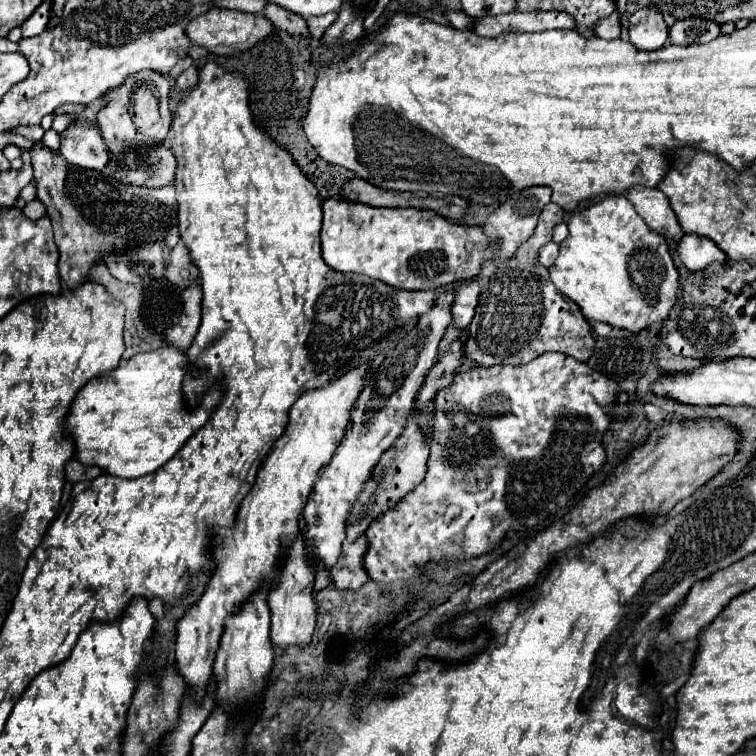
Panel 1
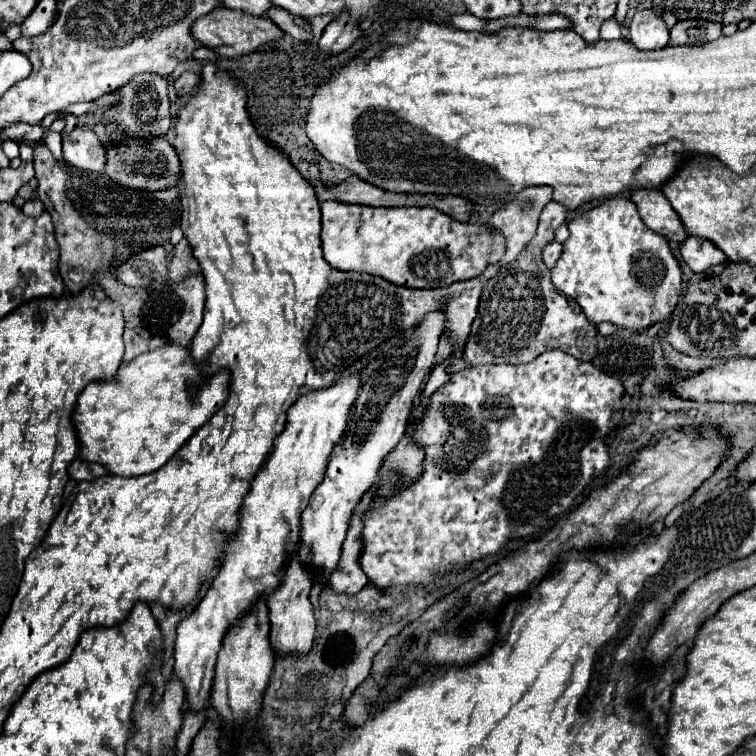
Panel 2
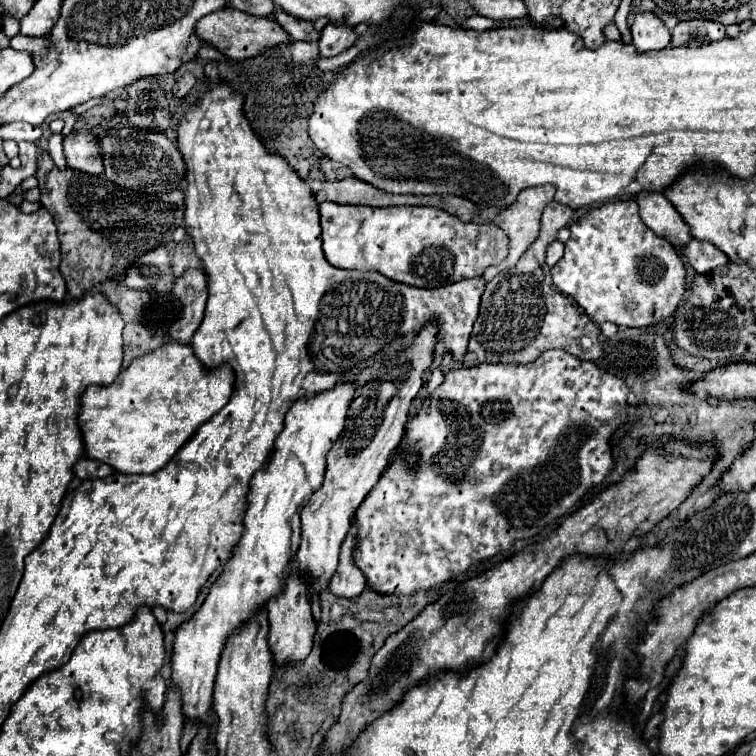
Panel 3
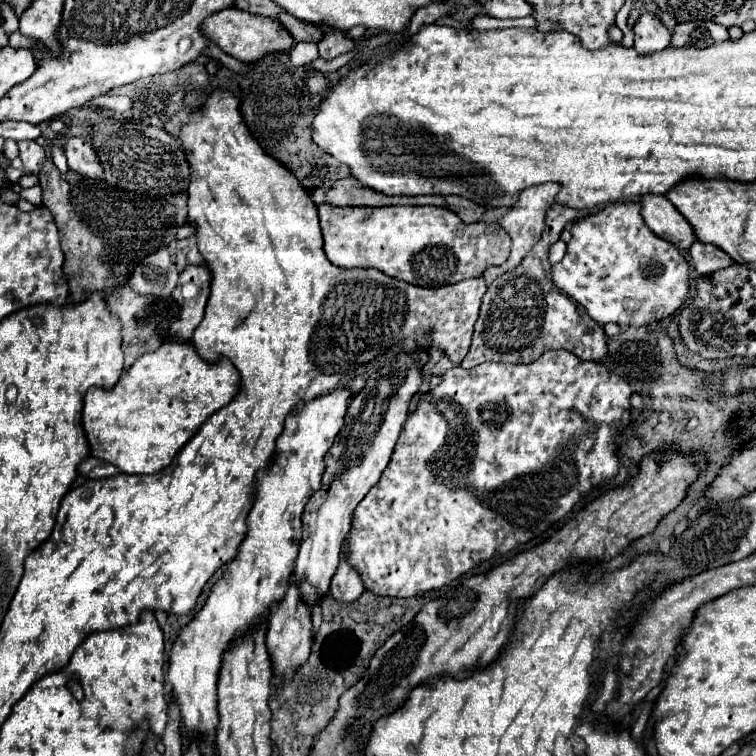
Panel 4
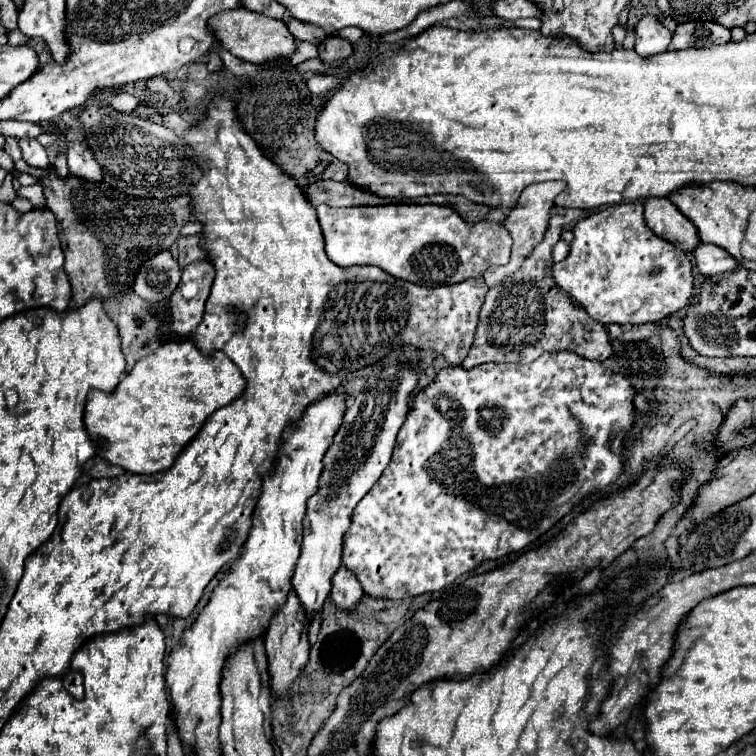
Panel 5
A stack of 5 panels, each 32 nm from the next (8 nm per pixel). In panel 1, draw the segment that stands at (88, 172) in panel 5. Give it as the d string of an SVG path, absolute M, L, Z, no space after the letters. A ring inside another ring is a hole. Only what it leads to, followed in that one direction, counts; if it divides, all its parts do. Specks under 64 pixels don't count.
M74 124L60 134L60 154L70 164L80 168L104 170L108 162L108 150L102 136L90 124Z

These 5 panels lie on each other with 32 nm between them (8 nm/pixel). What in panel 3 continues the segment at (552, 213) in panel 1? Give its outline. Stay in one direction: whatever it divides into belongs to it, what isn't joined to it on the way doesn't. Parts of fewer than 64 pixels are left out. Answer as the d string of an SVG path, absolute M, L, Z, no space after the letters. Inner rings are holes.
M558 202L548 204L542 216L538 240L520 258L516 268L502 272L486 284L480 304L480 316L476 318L468 352L464 356L464 368L472 368L482 362L528 364L550 348L562 348L580 360L598 360L604 354L600 342L600 326L586 314L582 314L582 308L568 300L568 296L564 296L548 280L548 264L544 260L544 252L548 244L556 240L558 230L568 226L568 220L572 218L572 208L566 208Z

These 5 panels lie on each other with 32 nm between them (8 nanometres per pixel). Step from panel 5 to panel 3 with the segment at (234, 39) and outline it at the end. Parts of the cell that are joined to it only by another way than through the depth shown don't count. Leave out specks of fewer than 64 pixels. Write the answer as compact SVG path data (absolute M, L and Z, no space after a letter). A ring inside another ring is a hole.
M230 6L204 16L196 24L196 32L204 42L216 46L222 54L226 54L234 60L246 60L246 58L258 56L264 48L272 48L276 44L288 44L290 42L286 30L280 28L280 24L276 20L272 20L268 16L252 16L252 14L234 10Z

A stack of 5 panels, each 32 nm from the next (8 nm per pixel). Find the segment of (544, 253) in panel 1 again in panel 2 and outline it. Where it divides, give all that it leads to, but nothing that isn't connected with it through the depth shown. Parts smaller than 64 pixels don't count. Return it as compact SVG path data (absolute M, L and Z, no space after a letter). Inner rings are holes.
M560 242L548 244L548 246L544 248L544 264L546 264L548 268L554 268L556 260L560 258L560 252L562 252L562 244L560 244Z

